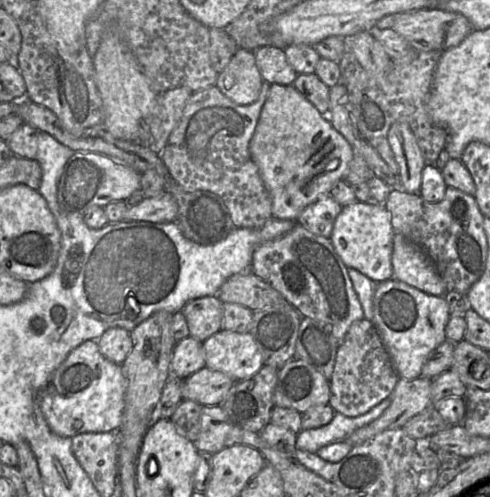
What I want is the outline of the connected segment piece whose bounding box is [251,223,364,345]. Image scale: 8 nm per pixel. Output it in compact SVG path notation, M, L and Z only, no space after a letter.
M298 223L281 238L258 246L251 265L255 276L281 293L302 317L318 321L336 338L338 345L344 340L350 326L364 319L363 308L348 269L328 238L317 236Z

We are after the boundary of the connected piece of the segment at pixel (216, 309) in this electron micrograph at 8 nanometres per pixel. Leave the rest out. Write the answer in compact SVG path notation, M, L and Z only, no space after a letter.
M207 296L189 301L182 309L189 337L203 343L222 330L223 303L217 296Z

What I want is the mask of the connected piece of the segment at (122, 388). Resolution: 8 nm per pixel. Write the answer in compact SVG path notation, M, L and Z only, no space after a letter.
M89 340L71 351L53 373L41 393L41 411L49 428L61 437L117 432L122 424L126 389L122 366L106 359L98 343Z

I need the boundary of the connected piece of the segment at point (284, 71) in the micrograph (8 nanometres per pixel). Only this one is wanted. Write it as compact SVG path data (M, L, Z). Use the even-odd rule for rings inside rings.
M263 46L252 52L258 70L265 82L280 85L293 84L298 73L288 63L284 49Z

